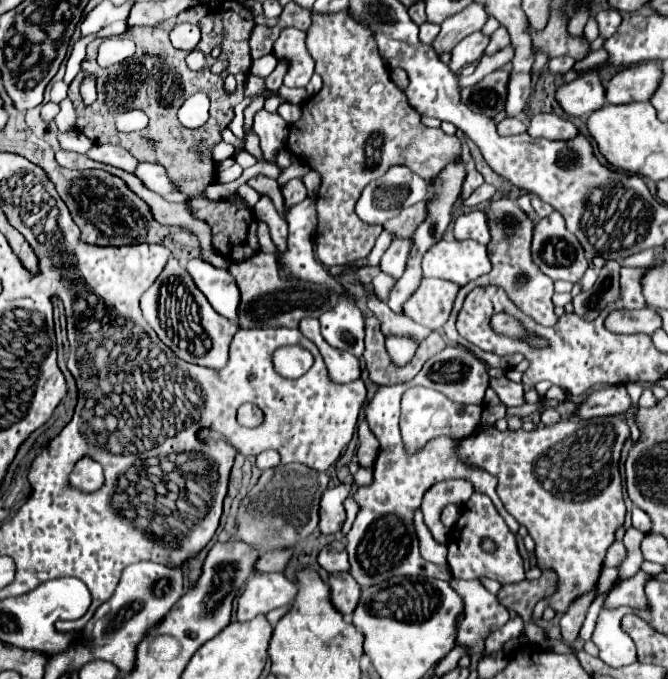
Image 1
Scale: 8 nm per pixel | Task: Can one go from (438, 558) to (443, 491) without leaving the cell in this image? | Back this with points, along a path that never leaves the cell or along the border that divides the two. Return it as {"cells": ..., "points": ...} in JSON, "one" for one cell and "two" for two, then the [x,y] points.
{"cells":"two","points":[[419,509],[422,511],[424,522],[430,529],[434,540],[447,545]]}

